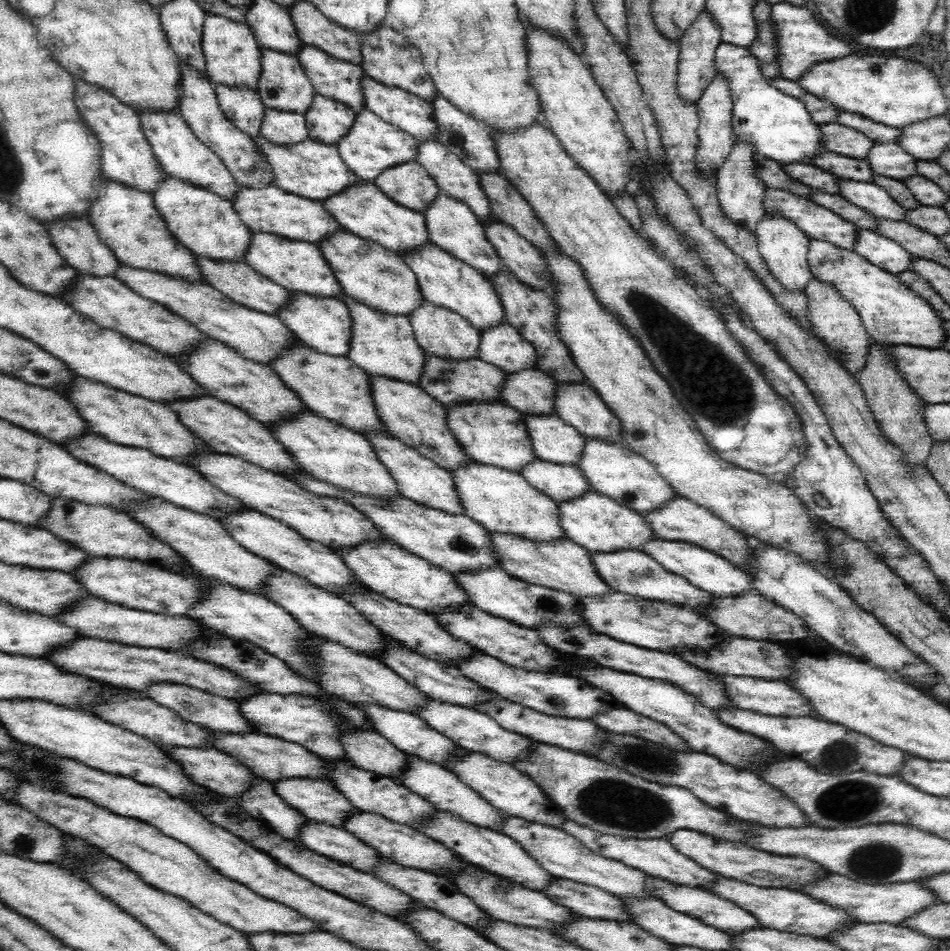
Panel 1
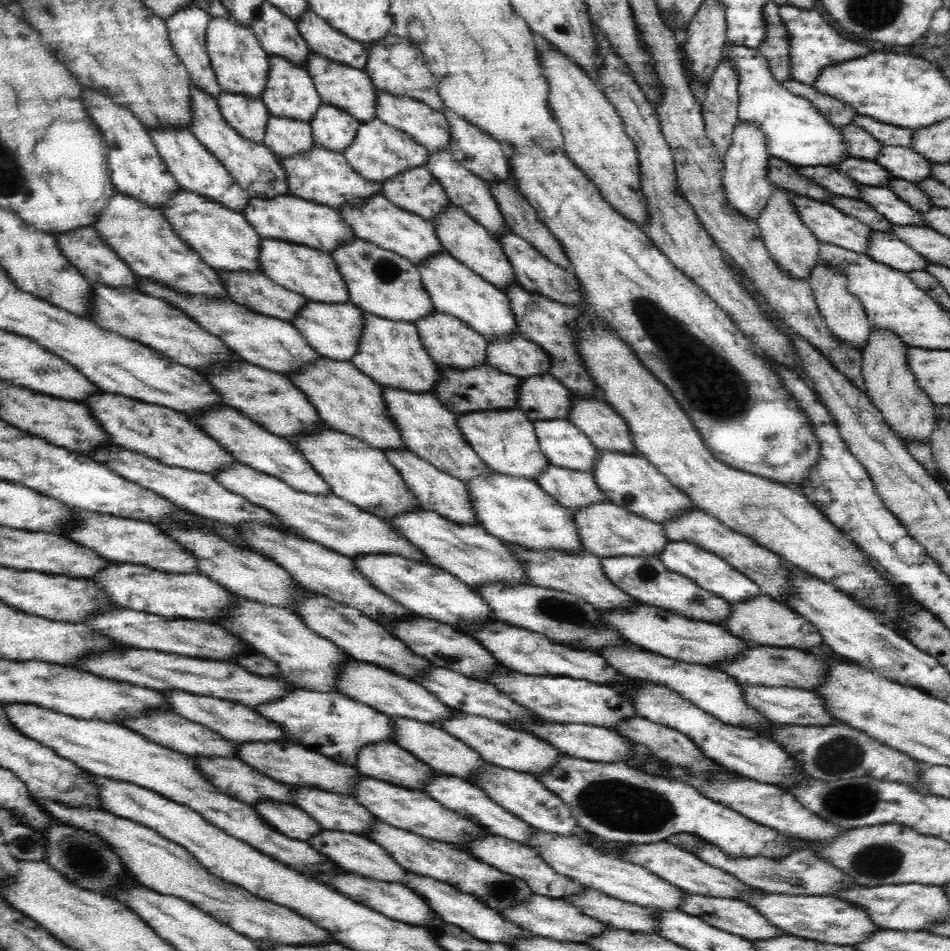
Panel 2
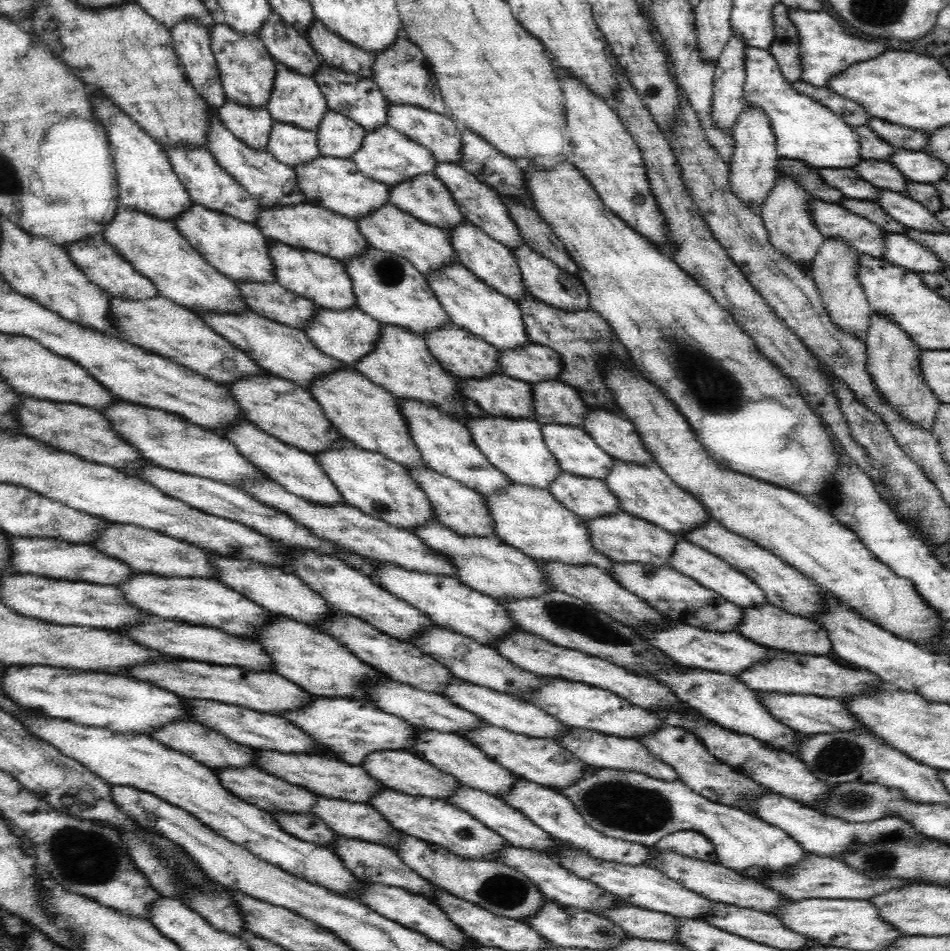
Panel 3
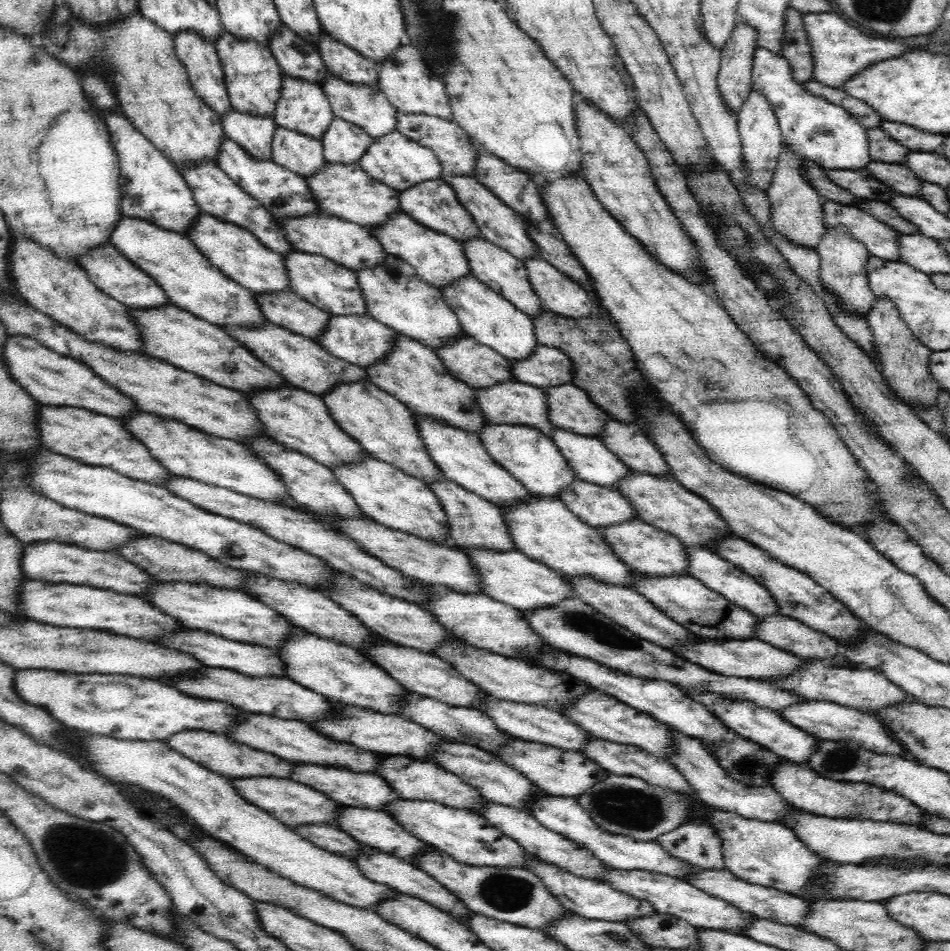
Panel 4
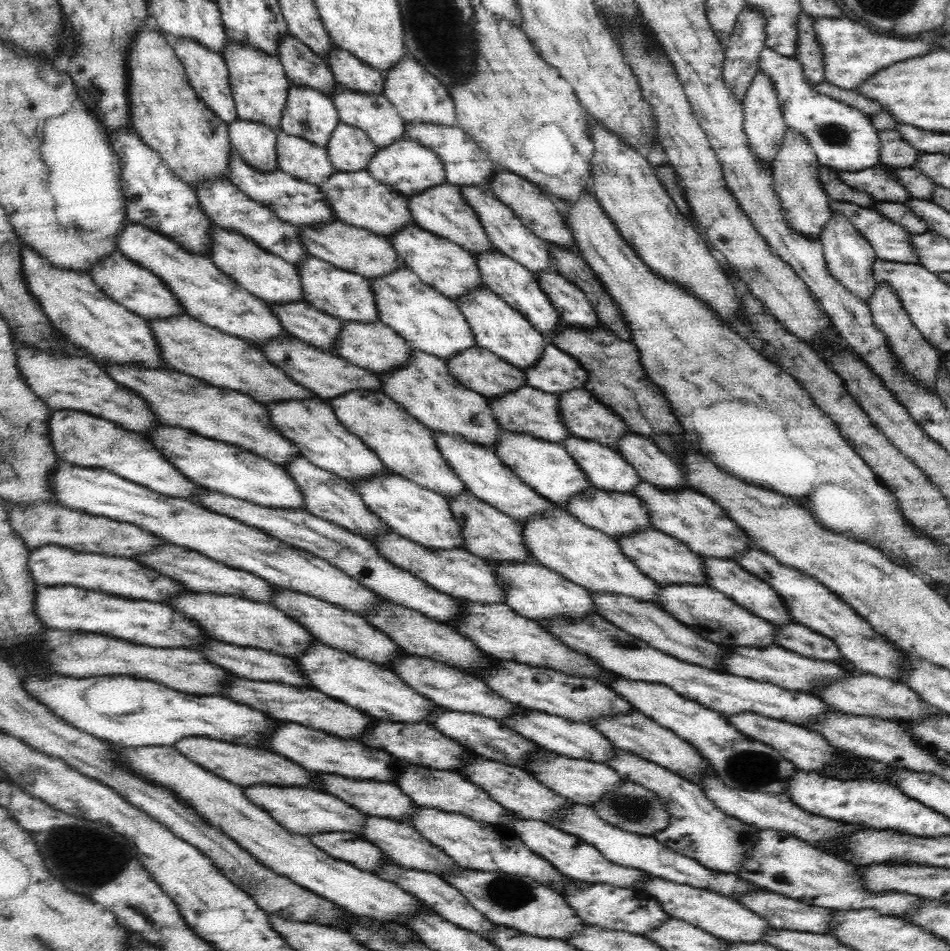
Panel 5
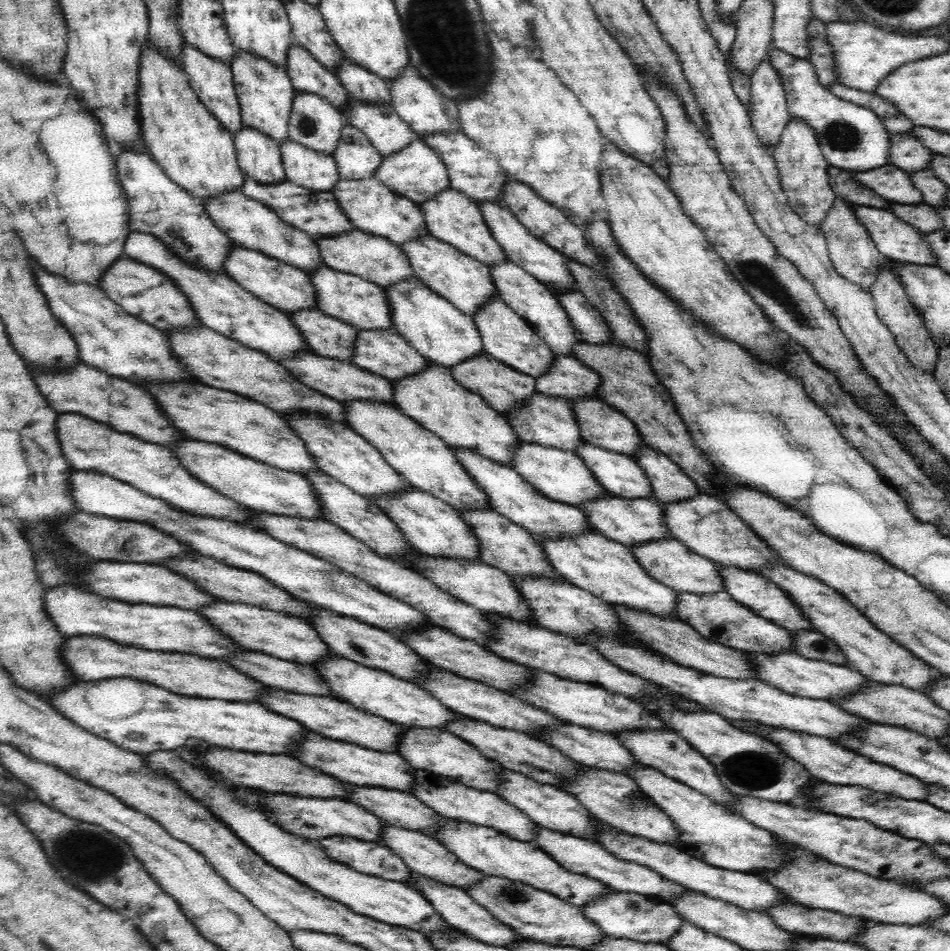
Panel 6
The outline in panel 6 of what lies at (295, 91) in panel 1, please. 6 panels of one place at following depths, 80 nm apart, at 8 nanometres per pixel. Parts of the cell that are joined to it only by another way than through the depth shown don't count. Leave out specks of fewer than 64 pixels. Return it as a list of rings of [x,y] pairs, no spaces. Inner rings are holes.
[[[297,93],[294,97],[288,121],[292,141],[332,157],[344,125],[340,111],[320,95]]]

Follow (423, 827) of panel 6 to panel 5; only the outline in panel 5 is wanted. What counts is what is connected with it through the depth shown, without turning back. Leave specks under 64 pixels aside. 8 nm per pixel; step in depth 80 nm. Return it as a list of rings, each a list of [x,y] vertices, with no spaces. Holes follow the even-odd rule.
[[[320,773],[320,781],[324,782],[324,791],[327,794],[340,798],[348,805],[361,810],[367,816],[387,818],[387,820],[393,822],[412,826],[414,824],[413,816],[417,813],[417,808],[420,808],[397,785],[388,782],[356,781],[322,773]]]

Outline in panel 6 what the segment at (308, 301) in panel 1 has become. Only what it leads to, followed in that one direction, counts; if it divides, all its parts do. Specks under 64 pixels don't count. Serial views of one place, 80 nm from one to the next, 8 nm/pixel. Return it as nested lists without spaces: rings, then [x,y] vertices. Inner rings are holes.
[[[364,330],[357,332],[352,363],[371,373],[377,373],[389,381],[396,382],[423,373],[431,364],[411,346],[398,332],[388,330]]]

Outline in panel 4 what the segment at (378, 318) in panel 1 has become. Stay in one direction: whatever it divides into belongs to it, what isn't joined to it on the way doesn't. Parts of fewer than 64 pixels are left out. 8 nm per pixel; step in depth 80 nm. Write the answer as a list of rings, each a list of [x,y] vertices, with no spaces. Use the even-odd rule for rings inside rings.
[[[402,335],[395,339],[396,348],[384,362],[365,368],[370,382],[404,403],[414,417],[430,418],[468,434],[479,434],[489,425],[486,416],[478,408],[475,390],[452,376],[437,352]]]

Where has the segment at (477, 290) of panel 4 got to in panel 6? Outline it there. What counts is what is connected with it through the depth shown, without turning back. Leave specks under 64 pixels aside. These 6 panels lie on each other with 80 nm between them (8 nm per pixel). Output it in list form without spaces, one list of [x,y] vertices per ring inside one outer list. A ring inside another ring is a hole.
[[[494,300],[492,304],[484,306],[473,318],[478,332],[484,341],[484,349],[489,356],[512,367],[522,374],[537,379],[548,374],[556,362],[556,356],[541,340],[532,328],[514,310],[511,310],[504,301]]]

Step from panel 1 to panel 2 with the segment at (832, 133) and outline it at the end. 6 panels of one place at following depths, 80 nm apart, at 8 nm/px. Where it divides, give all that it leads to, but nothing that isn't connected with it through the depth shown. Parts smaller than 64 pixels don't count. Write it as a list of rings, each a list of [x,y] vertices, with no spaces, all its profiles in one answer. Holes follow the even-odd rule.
[[[852,124],[841,127],[841,133],[845,140],[847,152],[857,159],[874,161],[879,157],[881,150],[886,147],[861,126]]]

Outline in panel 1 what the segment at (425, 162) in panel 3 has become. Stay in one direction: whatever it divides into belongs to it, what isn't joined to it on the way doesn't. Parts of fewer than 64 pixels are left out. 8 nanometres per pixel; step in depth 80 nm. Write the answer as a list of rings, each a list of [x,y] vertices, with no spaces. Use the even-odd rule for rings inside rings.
[[[367,108],[357,115],[350,132],[339,140],[338,152],[346,166],[363,181],[375,182],[385,170],[417,160],[418,141],[398,126],[384,122]]]

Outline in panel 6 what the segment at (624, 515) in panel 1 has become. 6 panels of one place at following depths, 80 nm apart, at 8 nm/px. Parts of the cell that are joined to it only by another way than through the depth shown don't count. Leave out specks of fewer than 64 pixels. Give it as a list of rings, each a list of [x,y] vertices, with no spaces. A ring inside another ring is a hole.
[[[674,538],[661,541],[650,541],[631,549],[640,566],[658,582],[664,583],[677,593],[696,593],[711,595],[727,592],[725,582],[719,573],[718,564],[692,552],[685,544]]]

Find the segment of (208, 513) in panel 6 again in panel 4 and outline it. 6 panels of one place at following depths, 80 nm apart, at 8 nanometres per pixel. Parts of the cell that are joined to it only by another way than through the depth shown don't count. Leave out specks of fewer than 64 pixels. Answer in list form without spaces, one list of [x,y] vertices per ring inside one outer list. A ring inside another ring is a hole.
[[[42,406],[38,418],[41,443],[44,449],[64,455],[88,466],[105,466],[137,481],[150,483],[167,489],[171,471],[162,466],[150,451],[134,436],[128,433],[121,420],[114,420],[104,414],[90,410]]]

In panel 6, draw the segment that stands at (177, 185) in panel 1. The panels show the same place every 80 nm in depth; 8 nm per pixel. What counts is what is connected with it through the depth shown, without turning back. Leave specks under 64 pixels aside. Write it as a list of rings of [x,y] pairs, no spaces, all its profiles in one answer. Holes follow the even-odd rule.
[[[234,244],[223,265],[228,277],[241,284],[247,292],[287,315],[304,312],[304,310],[319,310],[316,287],[312,284],[310,276],[303,270],[270,258],[260,251],[240,247],[238,244]]]

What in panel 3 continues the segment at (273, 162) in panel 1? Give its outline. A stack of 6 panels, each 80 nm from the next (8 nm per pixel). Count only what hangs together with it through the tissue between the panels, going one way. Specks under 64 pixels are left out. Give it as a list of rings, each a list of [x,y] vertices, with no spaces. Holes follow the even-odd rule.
[[[320,155],[309,163],[295,168],[300,190],[310,205],[319,206],[334,214],[349,218],[354,222],[367,217],[375,210],[387,205],[391,197],[391,187],[364,176],[353,159],[340,159]]]

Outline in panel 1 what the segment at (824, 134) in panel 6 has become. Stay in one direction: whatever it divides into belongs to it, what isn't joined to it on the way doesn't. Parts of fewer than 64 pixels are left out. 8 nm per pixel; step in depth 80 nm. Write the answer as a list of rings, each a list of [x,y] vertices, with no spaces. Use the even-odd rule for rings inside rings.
[[[720,43],[715,48],[715,67],[717,72],[721,72],[725,78],[728,79],[728,83],[730,83],[730,91],[732,95],[732,100],[734,101],[733,115],[732,115],[732,128],[735,136],[739,136],[739,138],[751,138],[751,142],[755,146],[755,150],[760,155],[766,156],[770,160],[775,160],[782,165],[792,164],[792,163],[809,163],[812,159],[815,159],[822,151],[824,153],[828,150],[825,150],[825,146],[823,146],[823,134],[820,132],[819,126],[820,124],[816,124],[811,117],[811,114],[808,112],[807,106],[802,102],[799,98],[794,98],[790,94],[784,94],[783,91],[776,89],[772,84],[770,84],[770,80],[766,78],[762,70],[760,70],[758,59],[755,55],[744,48],[743,46],[734,46],[728,43]]]

